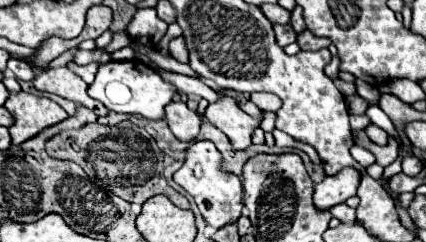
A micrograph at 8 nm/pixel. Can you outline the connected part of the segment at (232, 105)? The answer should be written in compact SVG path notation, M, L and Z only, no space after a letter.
M217 93L219 99L209 103L205 109L205 119L219 127L231 141L235 149L247 149L251 145L251 133L259 125L257 119L247 115L241 107L237 97L227 93Z

